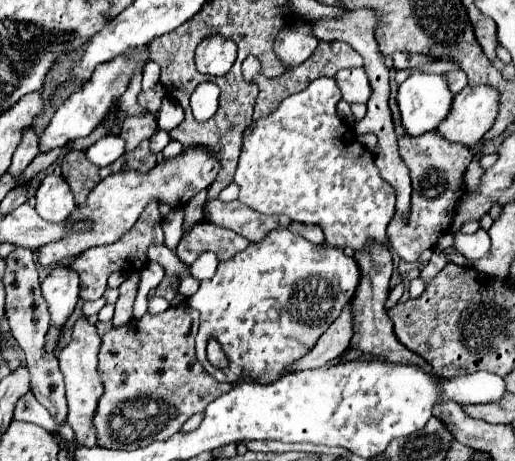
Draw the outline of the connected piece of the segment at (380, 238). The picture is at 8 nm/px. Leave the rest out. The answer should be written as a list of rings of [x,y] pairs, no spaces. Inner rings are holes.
[[[319,77],[307,89],[283,99],[279,107],[255,123],[253,133],[243,139],[235,183],[241,187],[239,201],[263,215],[287,215],[293,221],[317,225],[325,233],[325,243],[331,247],[351,247],[365,251],[369,243],[389,247],[385,235],[387,223],[395,213],[395,189],[381,179],[379,169],[349,125],[337,115],[341,89],[335,77]]]

